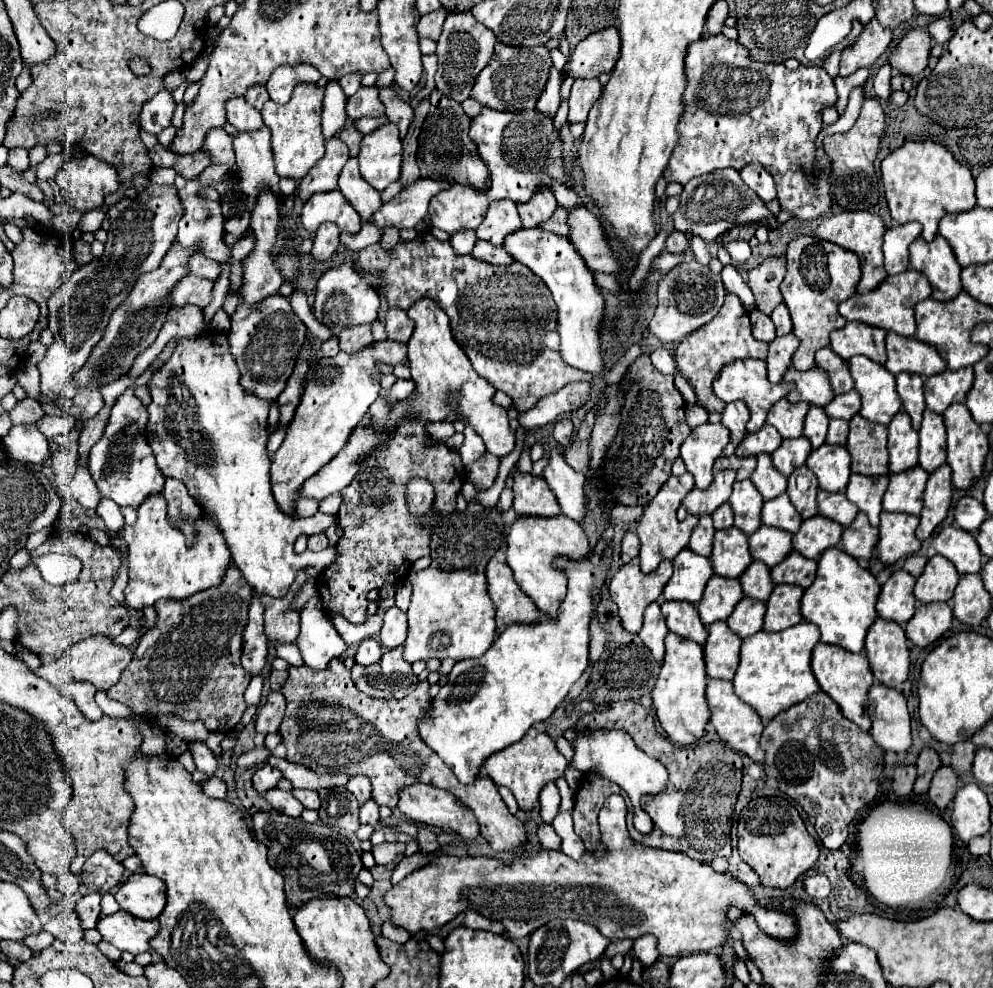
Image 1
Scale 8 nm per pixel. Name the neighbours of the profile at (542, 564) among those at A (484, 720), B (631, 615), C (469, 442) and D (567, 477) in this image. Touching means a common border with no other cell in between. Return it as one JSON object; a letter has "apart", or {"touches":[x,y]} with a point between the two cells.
{"A":{"touches":[566,578]},"B":"apart","C":"apart","D":{"touches":[570,518]}}

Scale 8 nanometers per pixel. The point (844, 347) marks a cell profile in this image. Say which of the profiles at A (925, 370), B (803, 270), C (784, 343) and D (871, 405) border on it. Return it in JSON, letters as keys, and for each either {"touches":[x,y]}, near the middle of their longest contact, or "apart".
{"A":{"touches":[885,347]},"B":{"touches":[833,330]},"C":"apart","D":{"touches":[867,357]}}

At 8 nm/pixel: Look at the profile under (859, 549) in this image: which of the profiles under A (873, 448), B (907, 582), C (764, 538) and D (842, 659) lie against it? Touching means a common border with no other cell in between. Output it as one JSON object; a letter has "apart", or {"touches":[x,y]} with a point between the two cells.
{"A":"apart","B":"apart","C":"apart","D":"apart"}

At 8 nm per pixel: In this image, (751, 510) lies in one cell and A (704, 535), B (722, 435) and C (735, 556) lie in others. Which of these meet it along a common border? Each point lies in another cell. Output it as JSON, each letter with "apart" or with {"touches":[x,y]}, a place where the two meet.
{"A":"apart","B":"apart","C":{"touches":[741,530]}}

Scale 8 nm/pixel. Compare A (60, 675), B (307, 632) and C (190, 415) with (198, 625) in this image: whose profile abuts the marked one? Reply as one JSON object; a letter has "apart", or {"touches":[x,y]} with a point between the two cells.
{"A":{"touches":[122,671]},"B":"apart","C":{"touches":[244,578]}}

